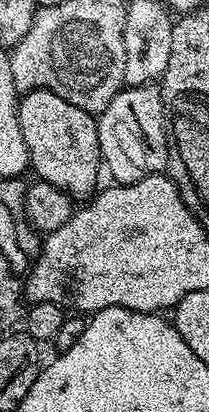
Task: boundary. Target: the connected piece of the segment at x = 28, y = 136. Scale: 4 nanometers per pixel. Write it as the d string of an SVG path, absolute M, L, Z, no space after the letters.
M33 89L24 94L17 114L32 172L37 172L40 180L68 193L70 198L88 198L98 188L97 176L103 173L97 117L75 107L75 103L67 103L67 99L59 99L59 95L46 89Z

